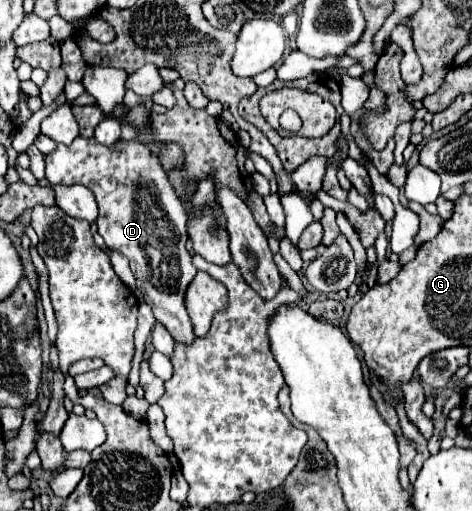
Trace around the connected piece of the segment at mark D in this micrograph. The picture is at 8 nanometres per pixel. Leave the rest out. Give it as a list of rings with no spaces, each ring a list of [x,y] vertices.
[[[76,138],[70,146],[58,144],[54,152],[46,158],[46,180],[50,184],[58,182],[76,182],[92,190],[98,202],[98,234],[104,238],[106,248],[120,252],[128,258],[130,270],[136,278],[136,288],[142,294],[142,300],[152,308],[154,318],[166,326],[174,340],[182,344],[190,344],[194,340],[192,322],[184,308],[184,292],[186,284],[196,276],[196,268],[192,264],[192,256],[186,250],[186,210],[176,196],[166,172],[162,170],[158,158],[150,152],[150,148],[138,140],[118,140],[112,146],[102,146],[94,138]]]

